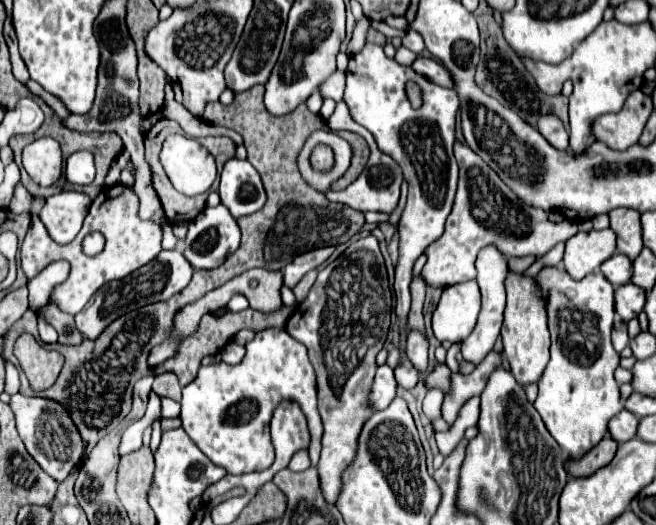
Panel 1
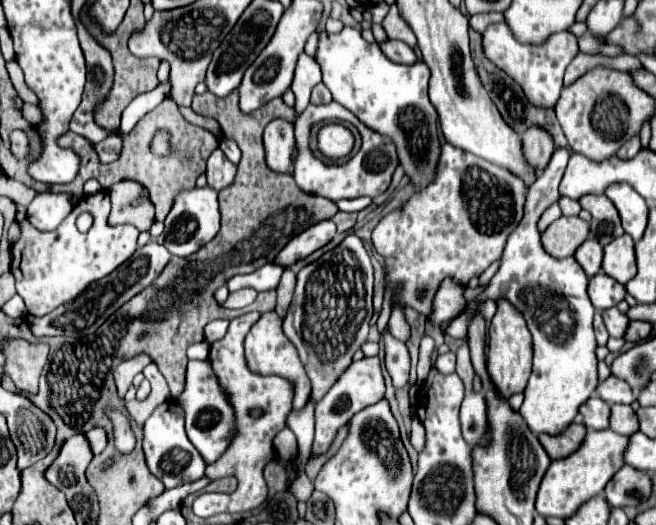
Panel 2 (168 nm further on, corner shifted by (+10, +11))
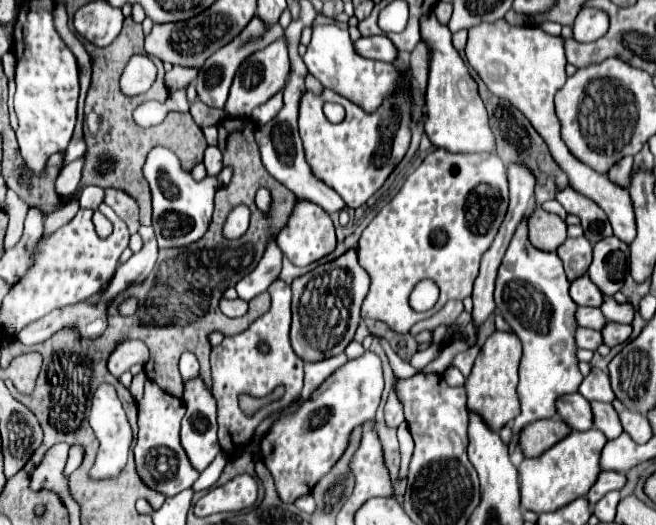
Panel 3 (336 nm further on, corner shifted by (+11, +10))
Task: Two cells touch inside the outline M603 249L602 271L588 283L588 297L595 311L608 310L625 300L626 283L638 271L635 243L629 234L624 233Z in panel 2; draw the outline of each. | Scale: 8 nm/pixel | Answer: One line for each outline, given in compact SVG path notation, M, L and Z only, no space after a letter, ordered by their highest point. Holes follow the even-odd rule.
M624 233L603 249L602 271L619 284L626 285L638 271L634 239Z
M604 271L589 278L588 297L590 297L595 311L616 307L619 302L625 300L626 295L626 285L619 284L617 280L607 276Z

